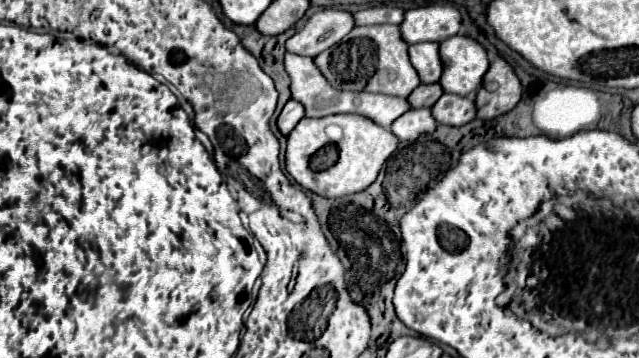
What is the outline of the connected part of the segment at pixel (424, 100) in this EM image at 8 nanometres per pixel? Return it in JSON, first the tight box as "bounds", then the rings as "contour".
{"bounds":[406,84,442,108],"contour":[[[420,84],[406,100],[410,108],[424,108],[424,106],[430,108],[440,96],[442,96],[442,88],[438,84],[428,84],[428,86]]]}

